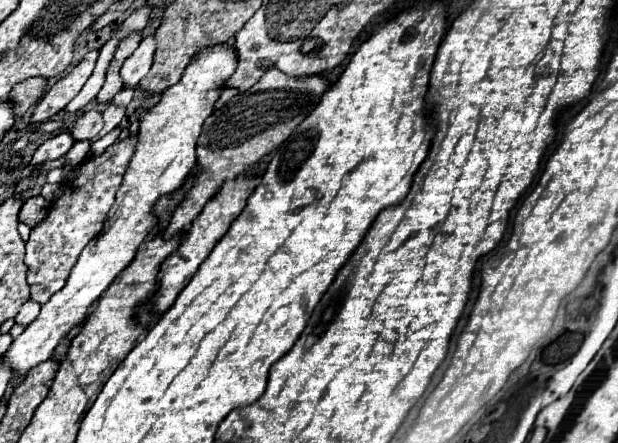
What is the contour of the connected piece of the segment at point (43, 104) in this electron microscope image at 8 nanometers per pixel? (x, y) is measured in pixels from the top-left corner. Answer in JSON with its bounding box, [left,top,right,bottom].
[30,50,98,124]

